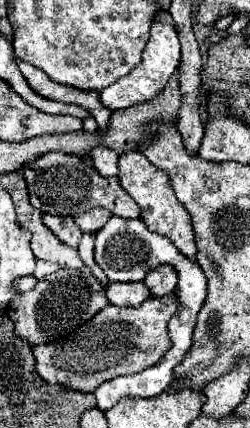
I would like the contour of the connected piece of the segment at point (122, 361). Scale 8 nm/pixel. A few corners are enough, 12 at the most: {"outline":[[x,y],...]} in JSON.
{"outline":[[177,292],[109,304],[33,348],[49,384],[95,392],[169,352]]}

